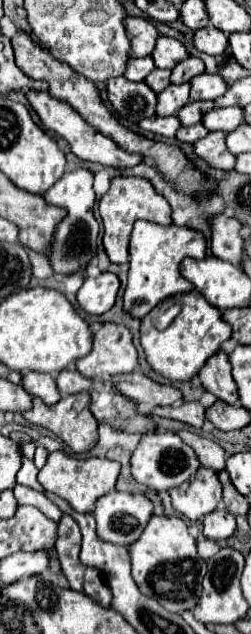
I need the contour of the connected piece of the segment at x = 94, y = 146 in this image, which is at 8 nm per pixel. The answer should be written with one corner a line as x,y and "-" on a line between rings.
27,91
27,99
31,103
31,107
37,111
41,123
45,129
53,131
55,135
63,137
65,141
69,141
71,145
71,151
79,157
79,159
87,159
87,161
95,161
95,163
101,163
101,165
107,165
107,167
133,167
137,163
143,161
143,157
139,155
133,155
133,153
127,153
123,151
113,139
101,135
97,129
93,129
91,125
85,123
85,119
67,103
59,101
59,99
53,99
49,97
47,91

